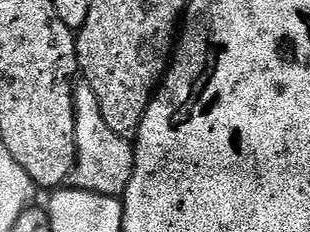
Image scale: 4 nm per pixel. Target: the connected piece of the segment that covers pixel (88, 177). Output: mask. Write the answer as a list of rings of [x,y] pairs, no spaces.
[[[87,83],[75,86],[76,94],[76,168],[70,178],[71,188],[101,193],[107,197],[120,197],[130,183],[130,175],[136,166],[136,150],[127,137],[120,137],[102,119],[102,107],[98,107],[98,95]]]

